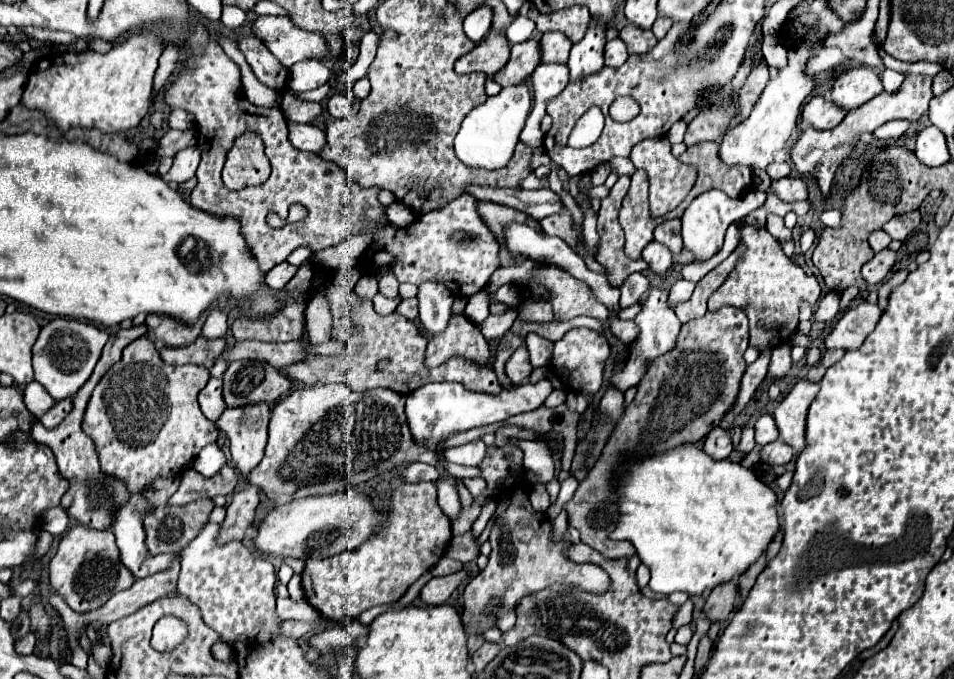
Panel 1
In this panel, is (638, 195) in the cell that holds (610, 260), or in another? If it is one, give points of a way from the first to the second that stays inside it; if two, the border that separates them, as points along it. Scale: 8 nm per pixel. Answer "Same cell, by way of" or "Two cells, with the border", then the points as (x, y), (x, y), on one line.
Two cells, with the border (631, 178), (628, 194), (623, 200), (622, 208), (619, 212), (619, 222), (625, 233), (624, 246), (626, 255), (632, 259), (641, 258)

